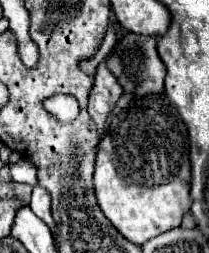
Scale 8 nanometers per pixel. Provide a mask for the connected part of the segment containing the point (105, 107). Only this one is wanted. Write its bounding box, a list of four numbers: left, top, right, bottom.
[88,59,124,135]

